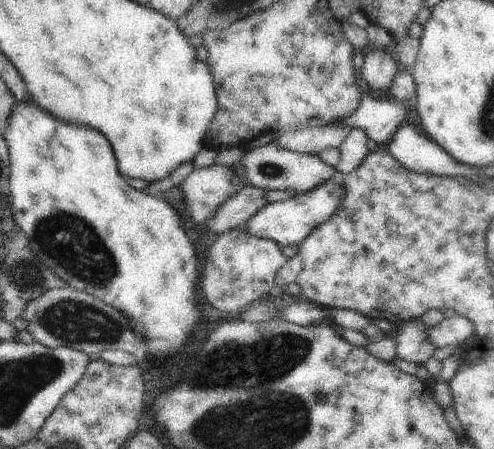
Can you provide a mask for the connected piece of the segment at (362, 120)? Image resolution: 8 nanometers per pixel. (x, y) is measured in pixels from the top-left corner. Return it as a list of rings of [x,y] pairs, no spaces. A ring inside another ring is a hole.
[[[364,93],[358,110],[352,116],[345,118],[342,124],[348,127],[361,128],[366,132],[370,140],[376,142],[377,148],[383,148],[403,125],[402,121],[404,118],[406,118],[406,106],[404,106],[402,101],[377,101],[370,97],[369,94]]]

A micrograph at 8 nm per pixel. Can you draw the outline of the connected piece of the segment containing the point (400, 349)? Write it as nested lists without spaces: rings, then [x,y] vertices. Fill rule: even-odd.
[[[421,320],[399,324],[395,360],[406,360],[417,365],[424,365],[434,354],[435,346],[427,339],[429,329]]]

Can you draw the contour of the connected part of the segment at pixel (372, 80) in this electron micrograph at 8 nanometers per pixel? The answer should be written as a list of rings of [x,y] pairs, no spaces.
[[[384,47],[368,52],[363,58],[361,67],[363,79],[372,88],[386,92],[394,77],[400,72],[396,61]]]

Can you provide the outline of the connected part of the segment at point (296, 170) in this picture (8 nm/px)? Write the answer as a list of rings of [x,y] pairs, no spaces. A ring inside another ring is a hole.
[[[275,143],[245,150],[239,160],[250,184],[269,190],[286,190],[293,188],[300,193],[308,192],[320,183],[337,176],[337,171],[330,165],[324,164],[316,154],[300,153],[283,148]]]

